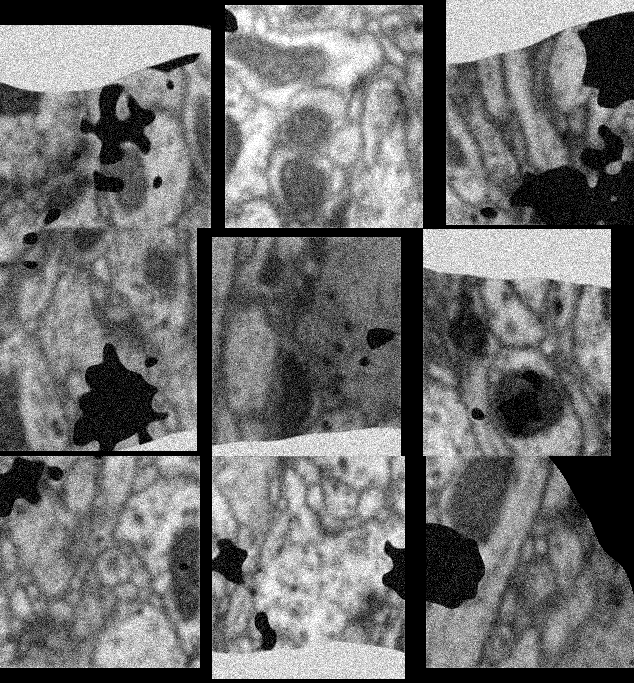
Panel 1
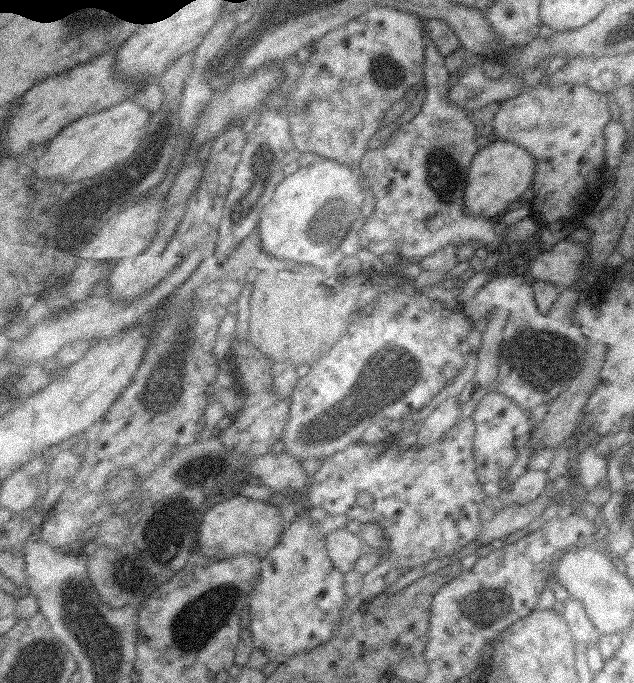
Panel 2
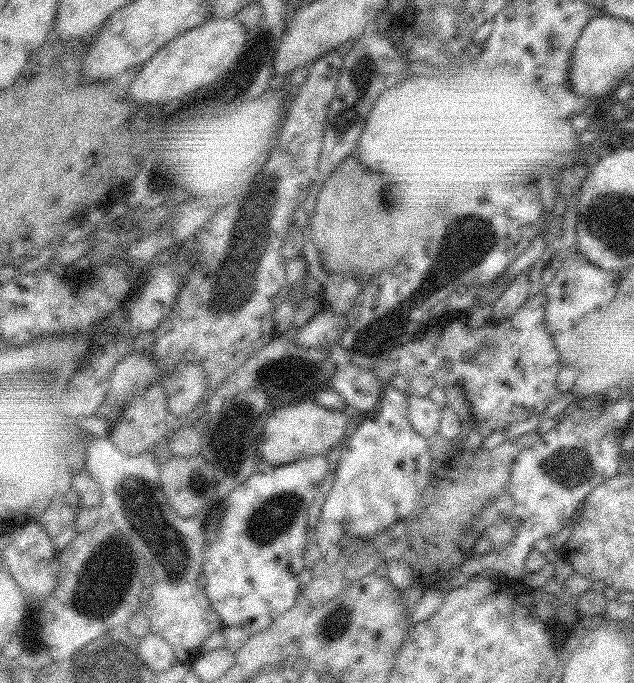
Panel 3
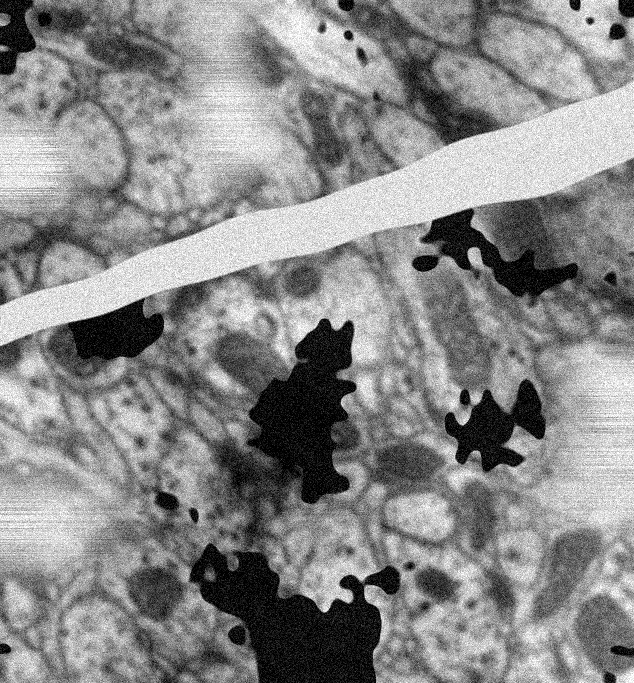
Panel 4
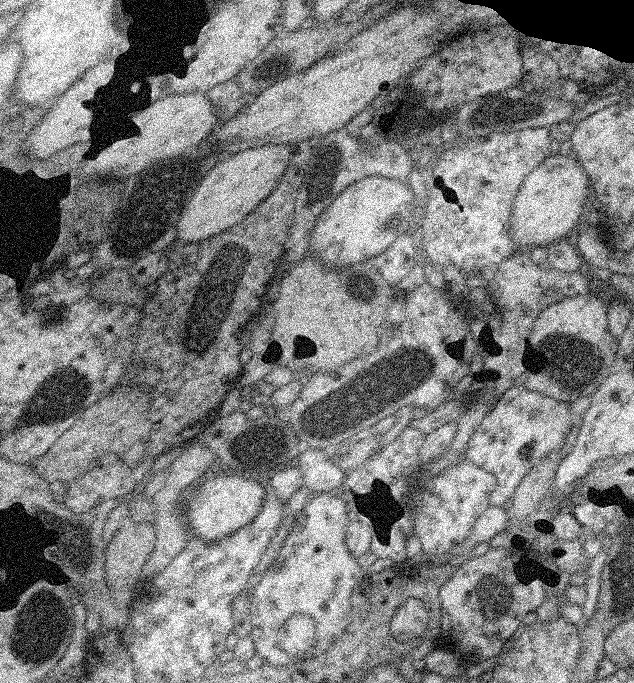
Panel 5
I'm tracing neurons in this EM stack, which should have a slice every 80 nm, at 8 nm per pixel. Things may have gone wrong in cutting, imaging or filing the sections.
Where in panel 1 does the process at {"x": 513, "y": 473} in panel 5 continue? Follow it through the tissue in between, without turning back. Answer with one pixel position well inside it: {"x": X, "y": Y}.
{"x": 508, "y": 319}

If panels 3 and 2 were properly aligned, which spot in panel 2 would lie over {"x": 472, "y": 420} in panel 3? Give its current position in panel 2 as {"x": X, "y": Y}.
{"x": 394, "y": 555}

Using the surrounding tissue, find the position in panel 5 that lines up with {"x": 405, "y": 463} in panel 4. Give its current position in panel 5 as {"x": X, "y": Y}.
{"x": 253, "y": 445}

